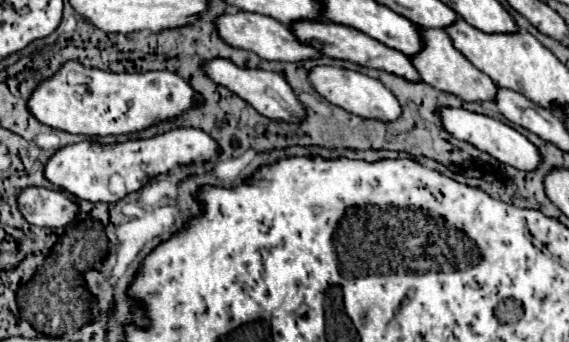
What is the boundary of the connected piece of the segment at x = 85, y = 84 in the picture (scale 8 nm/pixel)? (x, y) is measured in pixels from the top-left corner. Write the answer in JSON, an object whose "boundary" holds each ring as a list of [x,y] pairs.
{"boundary":[[[66,62],[60,72],[42,82],[30,102],[30,112],[46,126],[84,136],[108,134],[136,134],[154,124],[174,120],[196,104],[196,92],[178,74],[136,72],[136,74],[108,74],[96,68],[84,68],[80,62]]]}

